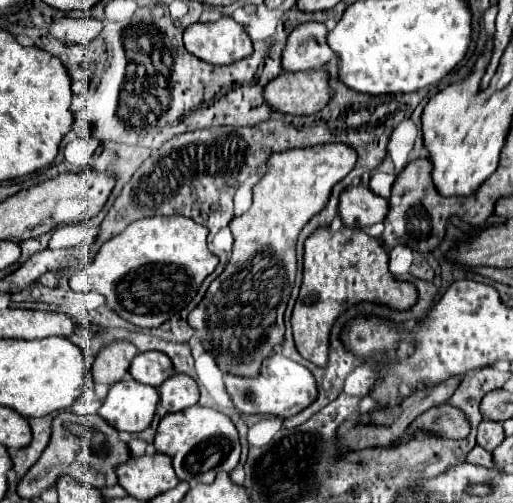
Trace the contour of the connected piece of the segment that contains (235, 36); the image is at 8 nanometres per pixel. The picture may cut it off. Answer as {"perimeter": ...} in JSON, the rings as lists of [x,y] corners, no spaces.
{"perimeter":[[[231,16],[215,22],[197,22],[185,28],[185,48],[209,64],[231,64],[253,52],[253,42],[243,24]]]}

